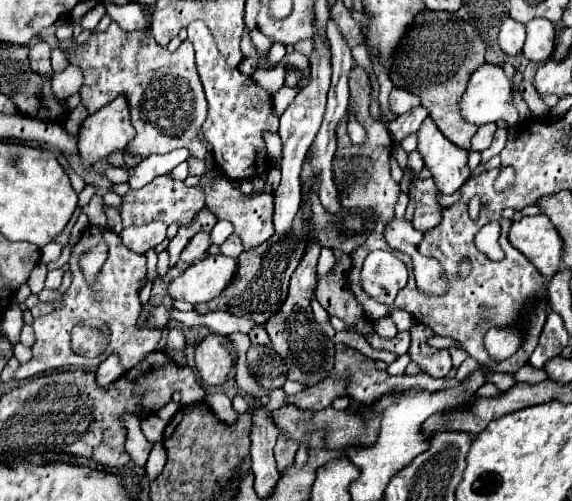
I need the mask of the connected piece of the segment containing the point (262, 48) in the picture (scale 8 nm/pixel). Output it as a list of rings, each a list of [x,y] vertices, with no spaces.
[[[257,28],[251,30],[251,42],[253,42],[255,50],[259,50],[259,52],[269,52],[269,48],[273,46],[273,40],[267,38],[265,34],[261,34]]]

